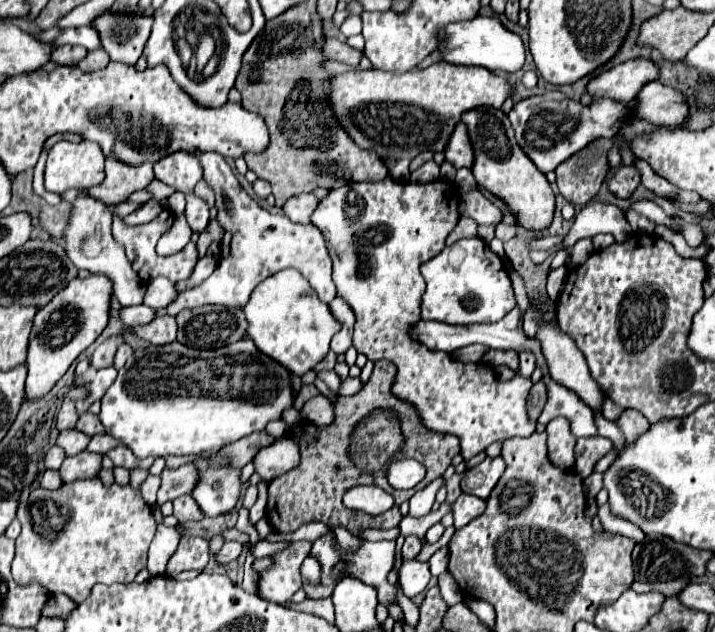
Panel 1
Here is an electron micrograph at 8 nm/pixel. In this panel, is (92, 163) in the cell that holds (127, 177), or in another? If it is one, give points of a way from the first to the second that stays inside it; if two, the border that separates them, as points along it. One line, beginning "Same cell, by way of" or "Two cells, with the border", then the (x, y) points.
Two cells, with the border (87, 193), (89, 191), (89, 188), (98, 186), (99, 184), (102, 184), (104, 182), (106, 176), (104, 171), (106, 158)

